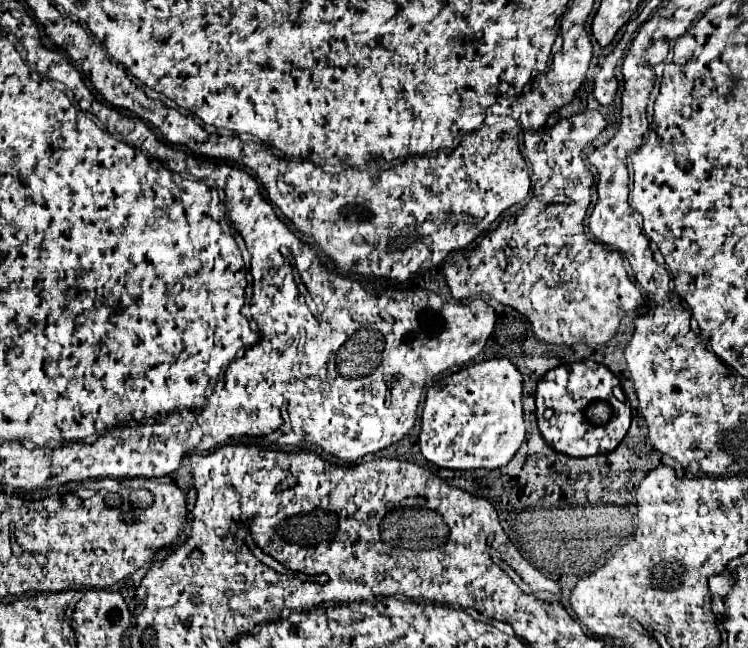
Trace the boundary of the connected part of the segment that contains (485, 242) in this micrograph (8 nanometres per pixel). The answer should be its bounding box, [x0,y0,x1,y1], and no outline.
[442,110,642,346]

